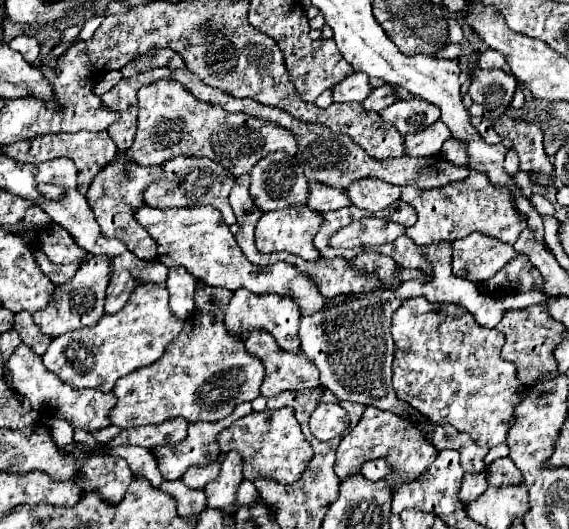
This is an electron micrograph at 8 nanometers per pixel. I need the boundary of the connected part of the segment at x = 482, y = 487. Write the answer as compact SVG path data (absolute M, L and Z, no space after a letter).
M484 468L484 472L470 472L470 474L466 474L464 476L464 484L462 484L462 494L460 494L460 500L464 502L464 504L470 504L470 502L474 502L480 494L484 494L486 492L486 488L488 488L488 484L486 484L486 468Z

